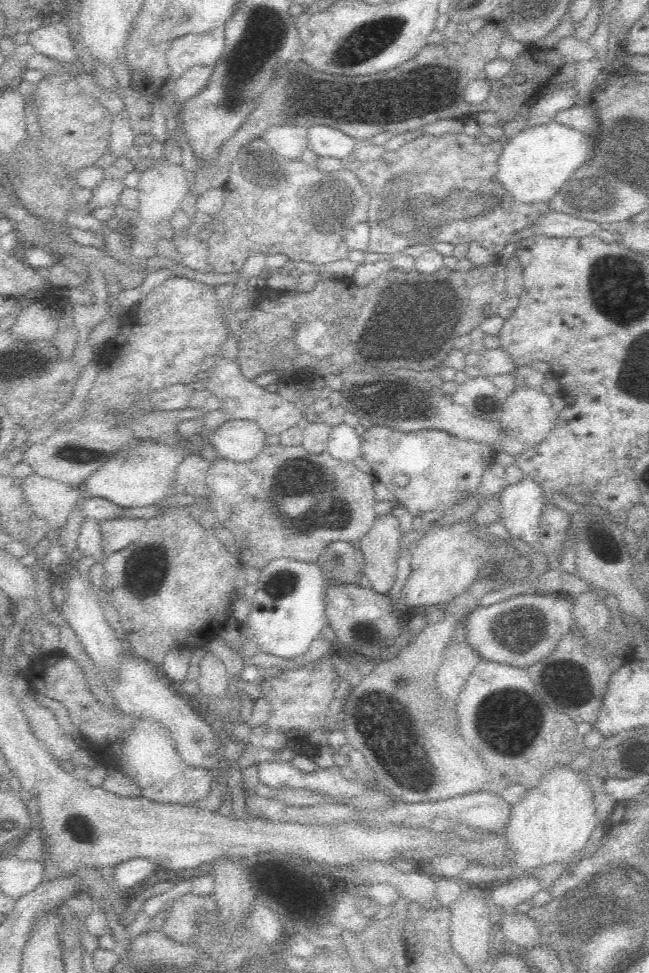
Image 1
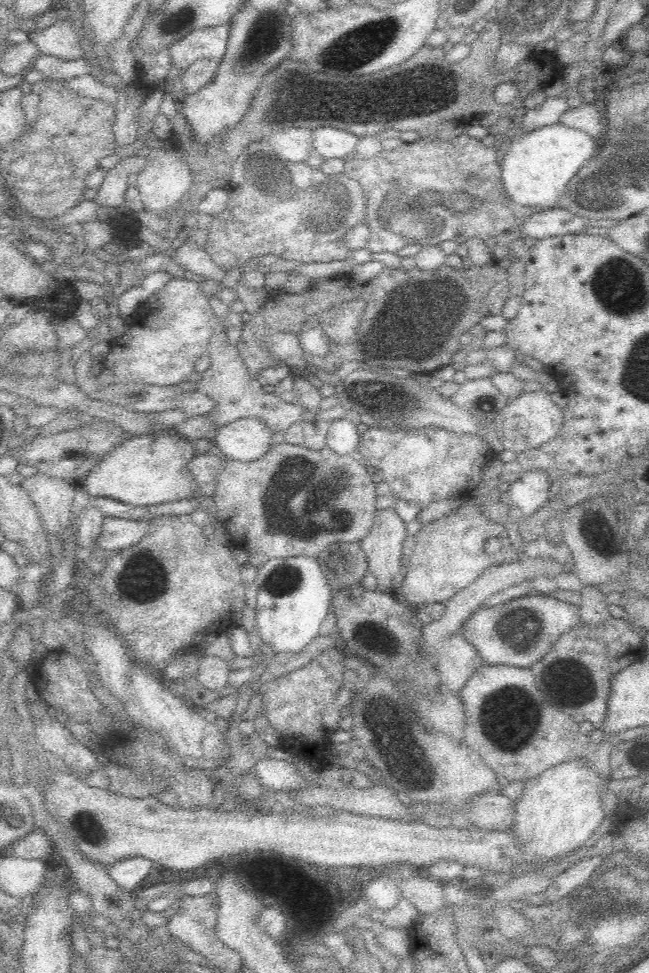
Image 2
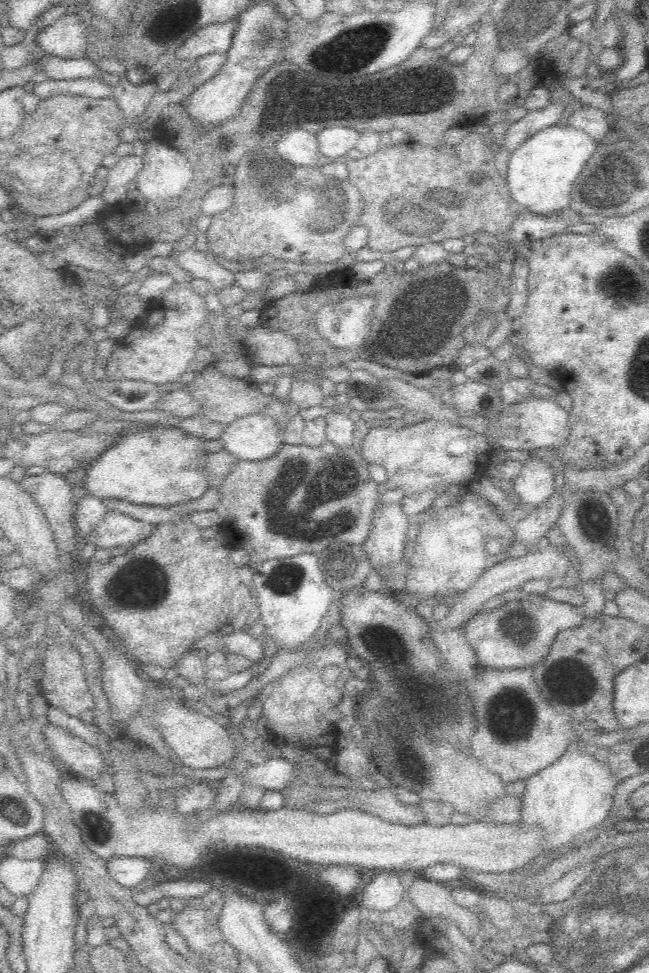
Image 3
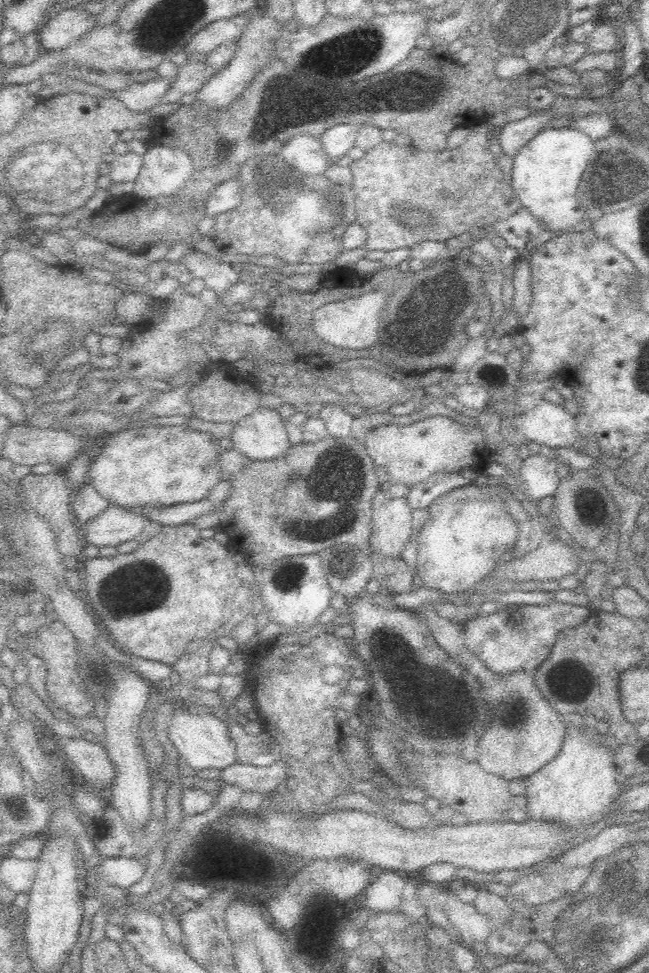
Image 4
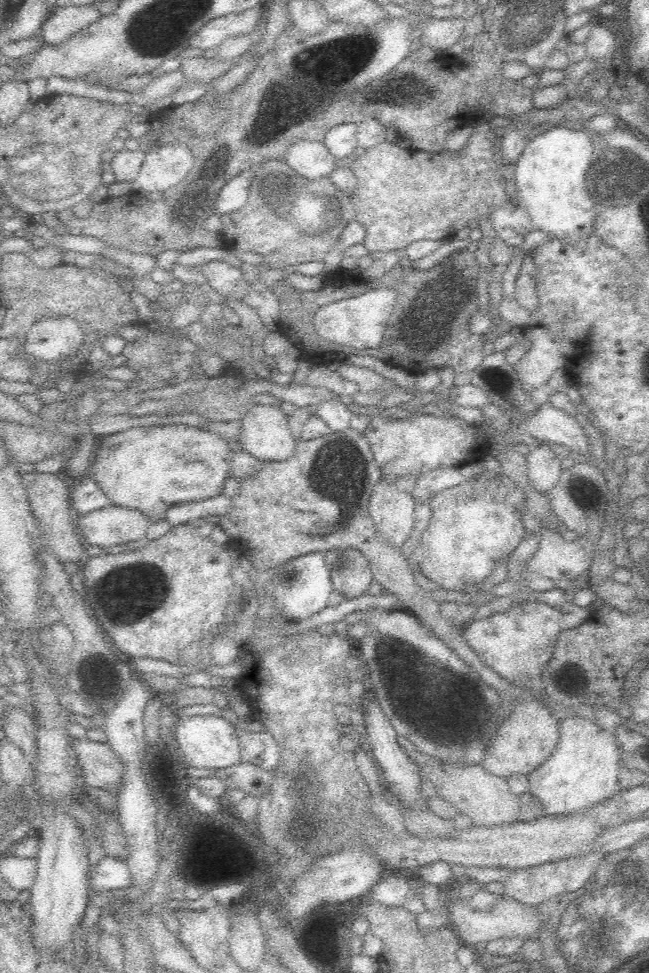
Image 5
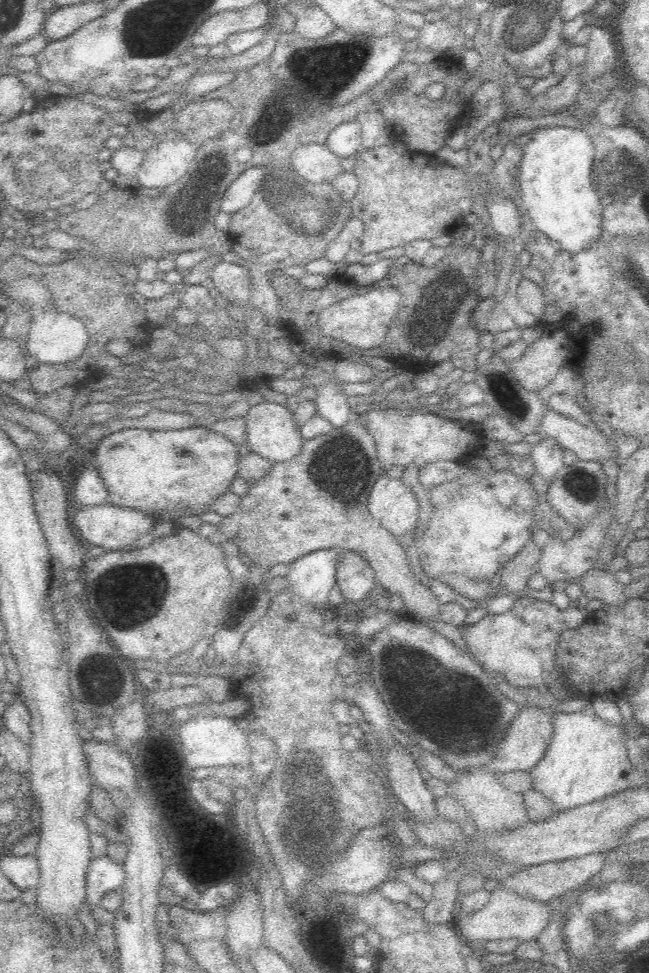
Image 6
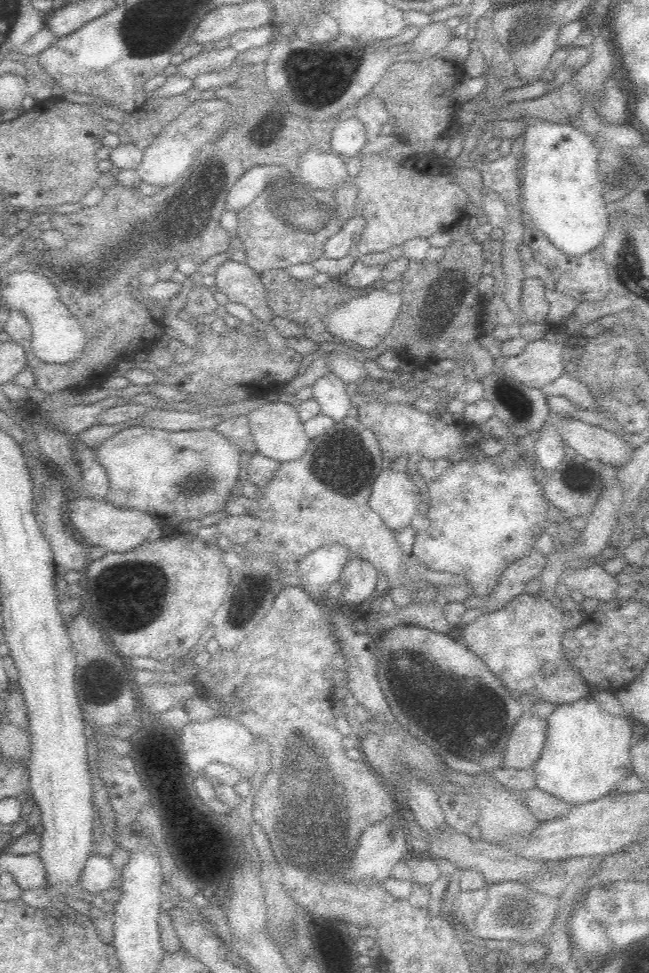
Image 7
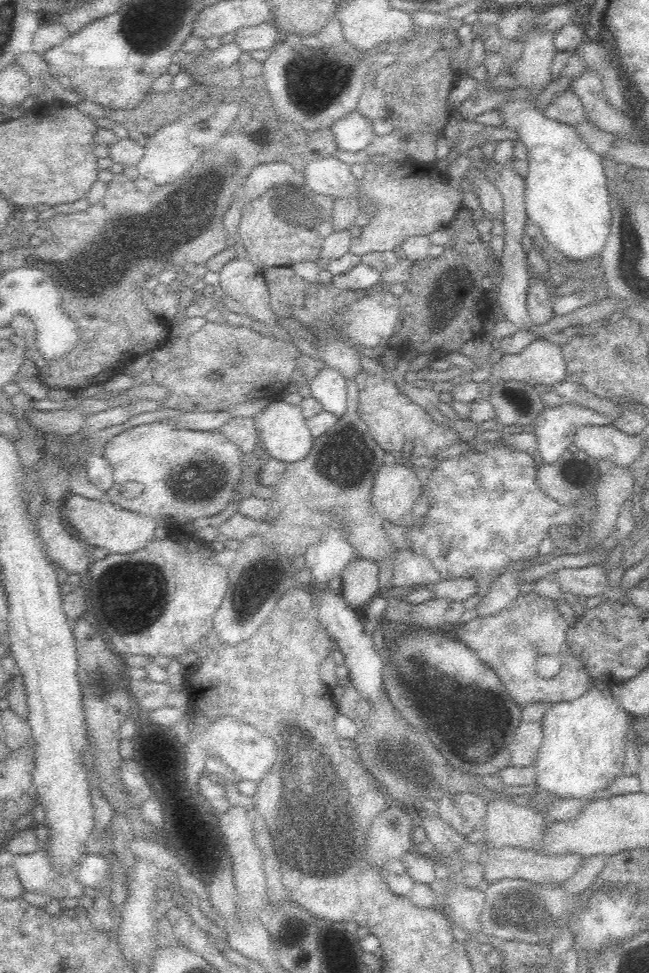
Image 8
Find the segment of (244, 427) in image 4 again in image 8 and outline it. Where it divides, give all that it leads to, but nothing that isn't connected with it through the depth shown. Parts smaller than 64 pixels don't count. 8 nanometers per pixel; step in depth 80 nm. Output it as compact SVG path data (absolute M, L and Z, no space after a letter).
M280 398L270 402L264 410L251 413L257 431L258 443L262 444L263 451L270 458L284 463L294 463L303 460L310 453L314 439L299 405L292 405Z

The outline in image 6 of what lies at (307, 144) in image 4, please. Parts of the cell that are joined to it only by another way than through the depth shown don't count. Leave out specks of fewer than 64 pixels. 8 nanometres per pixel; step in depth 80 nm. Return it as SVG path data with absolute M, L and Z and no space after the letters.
M300 146L294 156L292 156L292 168L302 178L318 184L318 182L330 182L332 178L336 178L342 170L342 160L338 156L334 156L328 146Z

